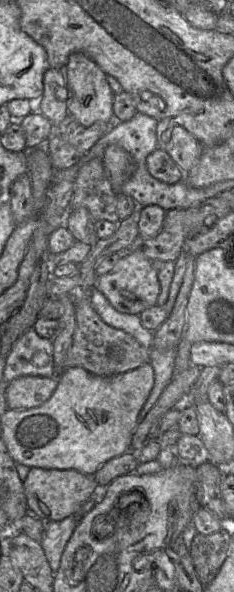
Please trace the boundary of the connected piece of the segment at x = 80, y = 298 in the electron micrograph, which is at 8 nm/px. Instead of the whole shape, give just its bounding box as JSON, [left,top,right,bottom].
[64,286,149,376]

